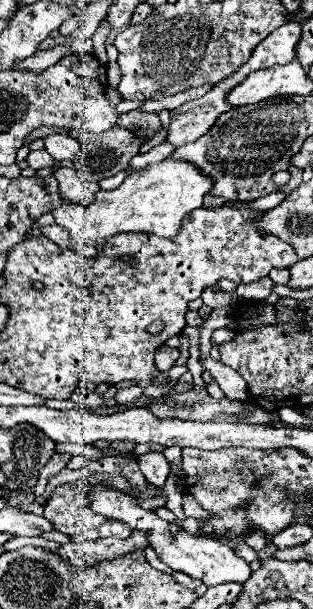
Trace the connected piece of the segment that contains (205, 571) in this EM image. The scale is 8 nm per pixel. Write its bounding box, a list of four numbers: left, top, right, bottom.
[80,480,250,586]

